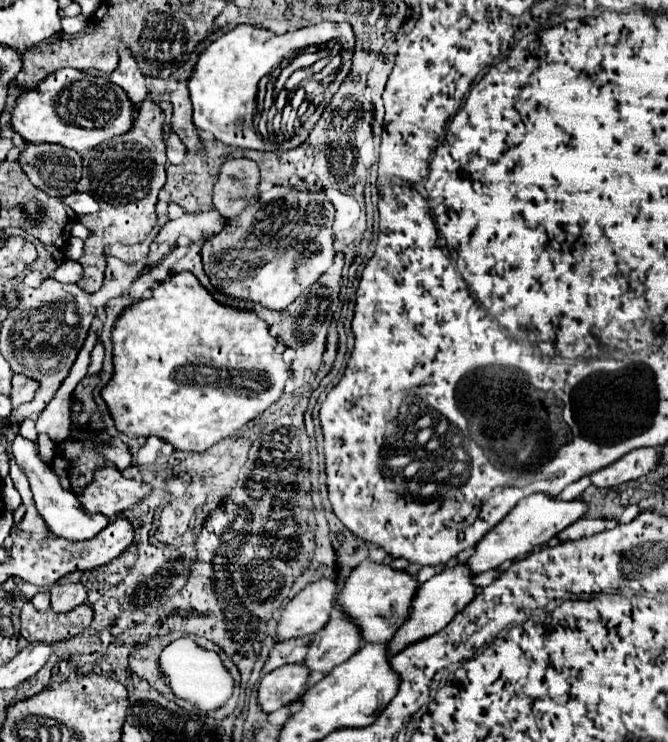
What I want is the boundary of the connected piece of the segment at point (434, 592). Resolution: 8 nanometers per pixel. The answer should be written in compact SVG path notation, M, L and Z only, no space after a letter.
M463 563L443 569L441 573L437 573L435 577L431 577L423 585L419 585L415 599L411 601L411 611L409 611L407 621L403 623L403 627L399 627L399 631L395 631L395 635L387 643L389 655L397 655L399 651L409 647L411 643L431 637L433 633L439 633L475 595L477 595L477 587L473 585L473 575L471 575L469 567Z

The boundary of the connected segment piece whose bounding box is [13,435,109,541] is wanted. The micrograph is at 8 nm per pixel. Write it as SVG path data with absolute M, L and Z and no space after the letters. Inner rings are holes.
M17 435L15 441L13 441L13 455L17 459L17 465L27 473L29 477L29 483L31 483L31 491L33 491L33 501L35 501L35 507L37 507L37 513L41 515L41 519L45 521L47 529L51 535L55 537L63 537L63 539L69 539L69 541L83 541L83 539L91 539L95 537L101 529L105 529L109 523L105 519L105 515L99 515L99 513L87 513L73 491L67 491L61 487L61 481L59 477L51 471L49 465L45 465L39 455L35 453L33 449L33 441Z

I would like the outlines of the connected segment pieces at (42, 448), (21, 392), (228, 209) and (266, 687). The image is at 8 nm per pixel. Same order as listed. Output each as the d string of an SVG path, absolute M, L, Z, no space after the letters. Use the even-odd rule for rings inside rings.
M39 435L39 455L41 455L41 459L49 461L53 457L53 453L55 453L53 441L47 435Z
M13 375L11 387L13 387L13 389L11 389L9 399L11 399L11 405L13 405L13 409L15 409L15 407L19 407L21 403L27 403L27 401L33 399L39 383L33 381L33 379L27 379L25 375Z
M229 159L223 165L219 181L213 189L213 205L225 217L233 219L257 201L259 167L251 159Z
M283 665L263 677L257 689L257 703L263 713L273 713L305 691L309 671L305 665Z

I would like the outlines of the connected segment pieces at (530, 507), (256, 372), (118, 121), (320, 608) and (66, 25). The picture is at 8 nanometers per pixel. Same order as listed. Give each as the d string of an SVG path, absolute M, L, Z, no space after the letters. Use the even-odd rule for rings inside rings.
M543 493L531 495L523 501L519 501L517 507L475 545L475 553L467 559L467 565L471 567L471 571L475 571L475 575L479 575L489 569L497 569L507 561L515 561L519 557L525 557L535 547L545 545L561 529L565 529L567 525L581 519L585 515L585 511L587 511L587 505L581 503L579 499L557 501L555 497L549 497Z
M181 271L181 273L171 275L167 281L163 281L159 287L153 289L149 299L141 299L141 301L133 303L131 307L123 309L121 315L117 317L115 325L113 325L111 343L113 343L113 377L101 389L101 397L103 397L111 417L115 421L117 431L125 433L127 437L151 437L151 435L155 435L155 437L163 439L165 443L171 443L175 447L175 451L207 451L211 445L233 435L237 429L241 429L245 423L249 423L251 419L261 415L269 405L273 405L281 395L285 381L291 377L291 367L281 359L281 355L277 355L277 351L275 351L277 339L273 339L269 335L265 321L259 319L251 311L237 311L233 307L225 307L225 305L217 303L213 299L213 295L189 271ZM121 407L127 407L127 415L121 415Z
M63 69L63 71L55 71L53 75L45 77L43 81L39 81L35 85L35 89L31 91L23 91L11 111L11 119L9 125L15 133L19 133L23 137L23 141L29 143L57 143L61 147L73 149L77 153L81 151L89 151L93 147L97 147L99 143L115 137L115 135L123 135L131 129L133 119L135 119L135 109L131 105L131 101L127 99L125 91L121 87L115 87L109 79L105 77L93 77L85 71L79 69Z
M321 579L307 585L283 607L273 641L283 643L295 637L307 637L321 631L329 619L335 597L337 585L333 579Z
M63 17L61 19L61 27L65 33L77 33L87 25L87 21L83 17Z

